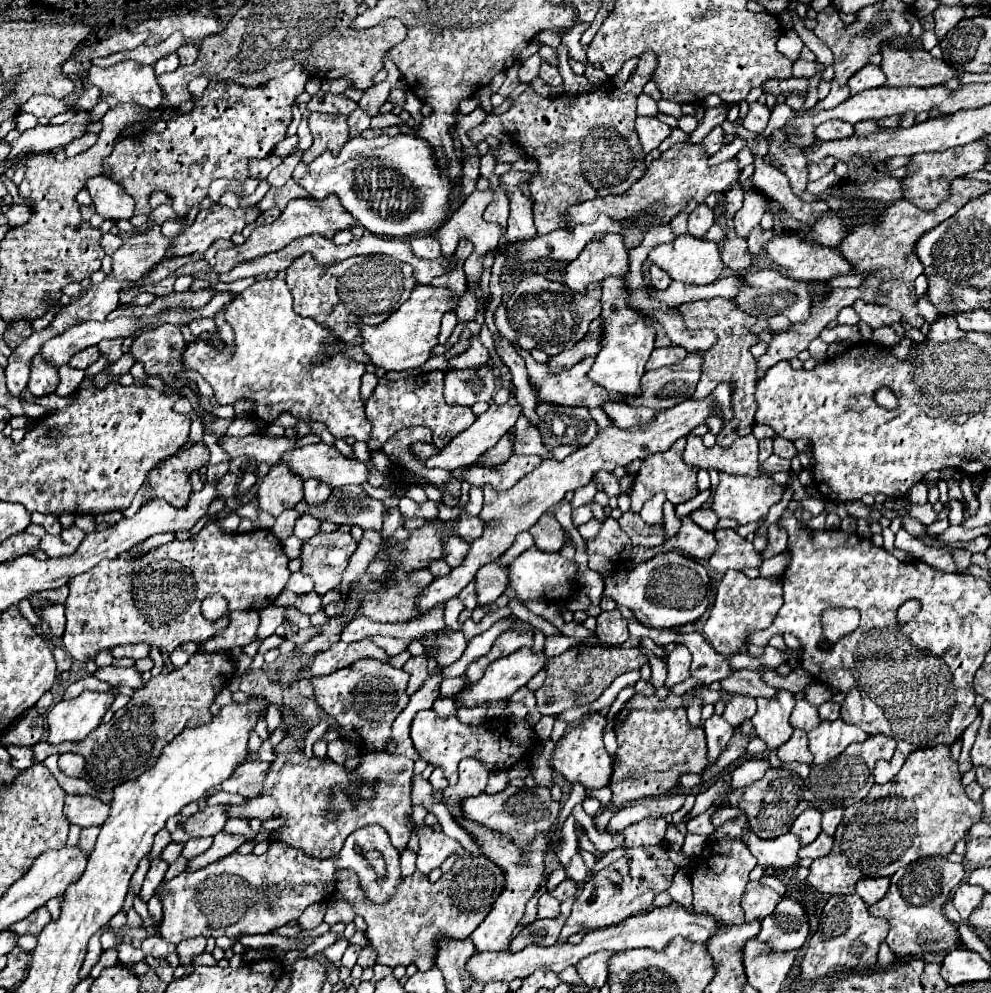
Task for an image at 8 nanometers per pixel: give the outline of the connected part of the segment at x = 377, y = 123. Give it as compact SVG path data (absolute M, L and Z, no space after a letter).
M378 113L372 117L372 127L388 127L388 125L400 125L402 119L392 115L392 113Z

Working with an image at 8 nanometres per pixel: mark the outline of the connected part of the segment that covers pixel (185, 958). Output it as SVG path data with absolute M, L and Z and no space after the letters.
M204 937L186 939L176 947L176 952L179 958L181 958L181 963L184 966L188 966L185 975L189 975L194 971L194 967L192 967L193 960L204 951L204 947L206 947L206 939Z

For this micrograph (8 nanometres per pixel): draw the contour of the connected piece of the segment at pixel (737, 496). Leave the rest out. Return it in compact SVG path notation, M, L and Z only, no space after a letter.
M722 471L718 487L712 491L710 505L718 517L730 517L730 519L736 519L738 525L746 525L746 523L754 523L760 517L764 517L768 513L768 509L782 499L782 493L784 493L784 489L768 477L752 479L752 477L744 477L744 475L728 475Z

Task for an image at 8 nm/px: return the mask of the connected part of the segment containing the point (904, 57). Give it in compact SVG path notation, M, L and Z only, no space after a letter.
M884 45L882 71L888 77L890 87L934 87L944 85L950 79L960 79L958 71L946 61L934 59L924 49L898 49L894 45Z

